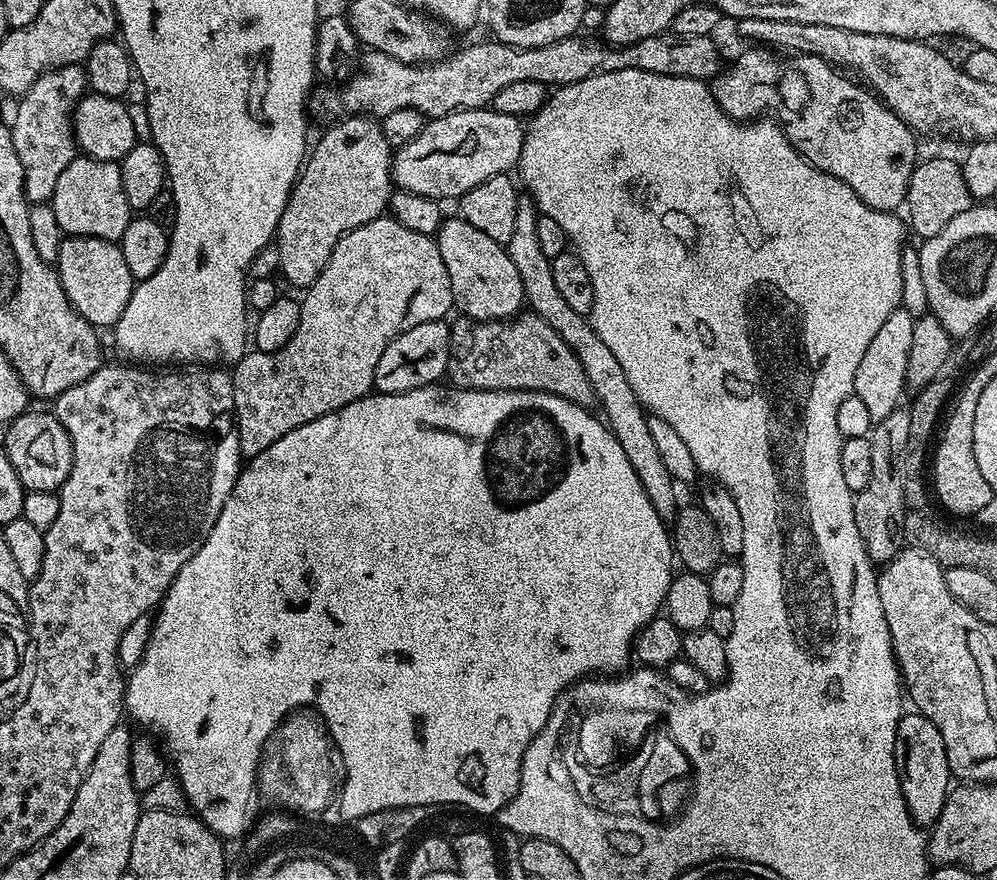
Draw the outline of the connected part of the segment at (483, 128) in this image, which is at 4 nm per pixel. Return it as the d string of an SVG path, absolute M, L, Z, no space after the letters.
M491 106L451 112L429 119L418 138L410 138L406 146L395 149L392 157L392 183L402 192L422 194L441 202L455 201L474 190L474 186L486 182L486 178L511 173L519 165L525 131L526 124L521 117L495 112Z

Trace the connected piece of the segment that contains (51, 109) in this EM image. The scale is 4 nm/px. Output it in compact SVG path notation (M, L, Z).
M67 64L41 74L34 86L30 86L30 90L19 97L17 104L20 105L16 108L16 117L10 121L10 127L14 138L14 151L18 153L18 162L22 162L24 197L28 199L29 205L51 201L57 178L62 175L62 170L66 170L66 166L70 166L70 162L76 159L78 149L76 134L72 131L72 113L88 91L87 71L80 64Z

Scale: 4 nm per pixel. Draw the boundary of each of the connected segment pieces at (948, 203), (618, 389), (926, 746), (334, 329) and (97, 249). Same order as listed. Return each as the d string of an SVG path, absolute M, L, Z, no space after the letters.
M932 156L929 160L921 159L912 171L912 177L908 183L908 199L906 209L906 224L921 241L934 238L934 234L942 234L944 227L952 219L958 218L967 208L973 207L974 201L970 190L966 190L966 178L963 167L956 164L948 156Z
M527 194L520 196L518 215L514 221L514 235L506 247L510 254L510 262L514 262L514 267L518 270L518 278L522 278L522 290L527 307L544 319L556 331L558 338L562 338L562 342L566 342L566 346L574 350L574 354L578 354L578 362L582 362L582 370L586 370L586 378L590 378L595 403L597 405L600 403L599 411L603 419L614 434L614 438L618 438L618 446L622 446L630 466L634 466L634 474L638 474L638 482L642 482L646 498L650 498L654 510L661 518L666 522L671 521L678 511L678 503L676 504L678 484L672 479L670 470L666 470L662 457L658 455L656 443L650 435L649 415L634 394L630 378L626 378L618 358L614 358L606 342L602 342L602 338L598 338L598 334L592 329L591 319L573 310L558 291L558 285L554 283L552 261L546 254L542 254L542 246L538 242L536 206L532 203L532 197Z
M915 710L909 713L909 716L908 713L901 715L896 731L896 763L900 766L900 785L913 821L921 826L931 826L942 814L944 803L948 800L948 780L953 779L953 774L948 769L946 746L942 742L942 734L938 734L938 726Z
M385 214L374 218L374 222L366 222L366 226L358 226L358 230L350 230L334 246L334 254L330 254L330 262L326 262L326 270L318 274L318 278L303 293L300 300L300 317L298 318L298 330L294 330L294 338L282 346L277 352L249 351L231 369L232 389L234 390L234 410L236 411L236 433L240 443L241 457L251 458L262 454L266 446L274 446L282 434L290 434L290 430L298 430L298 426L306 426L306 422L314 422L322 418L322 414L336 412L342 406L346 406L355 400L361 400L369 395L374 388L374 369L378 366L378 358L382 358L382 350L398 338L406 330L414 330L414 326L422 326L422 322L434 322L444 320L448 311L453 311L452 287L450 286L450 274L446 274L446 262L442 262L442 254L438 250L435 239L426 234L417 234L415 230L406 230L402 222L398 222L395 216Z
M69 236L60 243L54 267L60 275L62 290L66 290L66 298L75 306L78 314L82 314L82 318L86 318L100 330L111 329L118 322L118 318L122 318L122 310L126 310L126 302L130 302L134 281L126 266L126 258L122 258L119 243L89 236Z

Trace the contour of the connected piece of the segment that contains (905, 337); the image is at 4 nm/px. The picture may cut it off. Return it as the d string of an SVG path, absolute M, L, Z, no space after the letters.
M896 308L878 334L874 334L866 354L862 354L862 363L854 374L852 391L855 396L862 398L866 410L873 422L886 418L901 407L900 395L906 392L906 358L910 358L910 342L914 339L914 318L905 308Z

